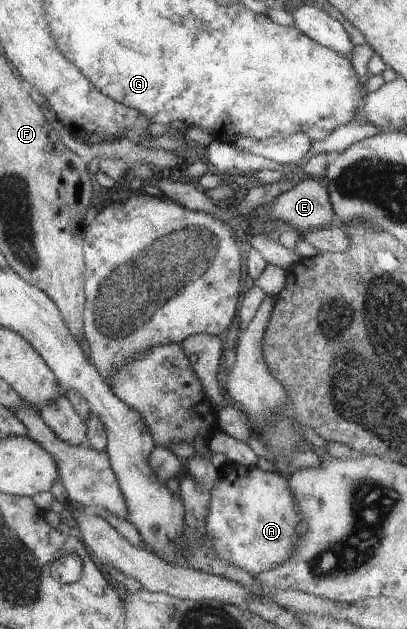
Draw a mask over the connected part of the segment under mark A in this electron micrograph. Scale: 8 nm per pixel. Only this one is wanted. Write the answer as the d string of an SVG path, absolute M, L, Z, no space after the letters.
M226 460L217 474L217 482L210 492L209 512L205 518L205 534L209 536L215 554L253 577L289 560L293 548L299 544L297 525L301 518L289 492L288 474L283 470L263 472L257 465L245 467Z

